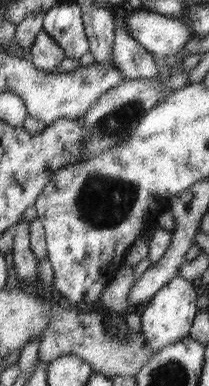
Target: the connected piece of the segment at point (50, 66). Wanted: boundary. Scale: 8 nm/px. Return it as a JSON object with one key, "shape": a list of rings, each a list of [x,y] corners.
{"shape":[[[43,30],[35,39],[35,44],[30,48],[28,57],[40,70],[56,73],[57,67],[66,58],[66,52],[47,31]]]}

